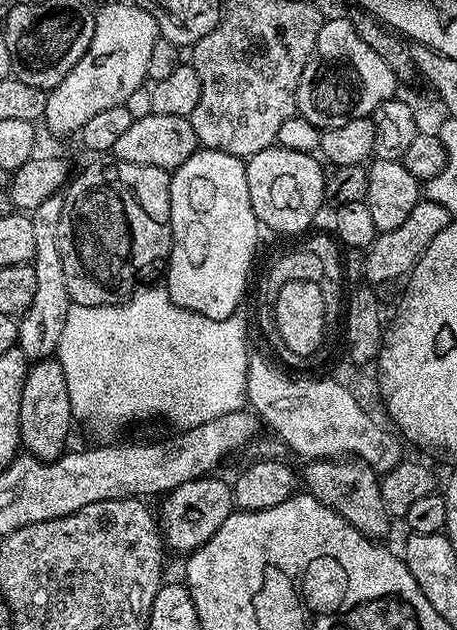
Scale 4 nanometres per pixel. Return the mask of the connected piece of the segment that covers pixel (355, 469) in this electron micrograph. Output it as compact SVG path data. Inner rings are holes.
M341 457L339 459L314 459L305 462L302 467L302 483L306 486L307 494L313 495L322 505L334 509L358 533L362 533L368 539L383 540L384 534L391 529L394 518L387 511L386 502L382 497L380 488L381 480L378 473L370 465L366 465L361 459Z

